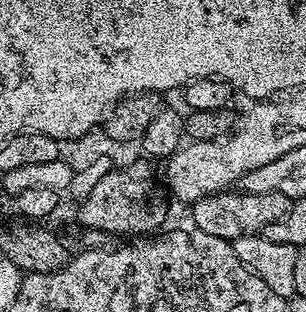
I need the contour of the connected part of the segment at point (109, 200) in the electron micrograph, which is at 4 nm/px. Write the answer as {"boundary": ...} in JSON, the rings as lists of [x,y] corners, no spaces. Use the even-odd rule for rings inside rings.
{"boundary":[[[141,159],[126,170],[112,168],[92,188],[87,199],[81,201],[79,205],[80,222],[85,229],[103,234],[112,232],[114,234],[140,234],[139,236],[158,230],[156,228],[163,222],[164,218],[162,215],[156,214],[155,208],[148,201],[154,176],[153,163],[149,159]]]}

